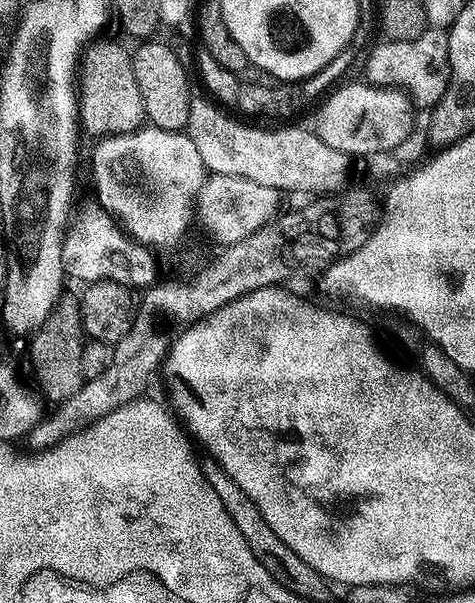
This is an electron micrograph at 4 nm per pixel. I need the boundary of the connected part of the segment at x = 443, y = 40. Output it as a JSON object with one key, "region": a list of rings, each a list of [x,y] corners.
{"region":[[[428,27],[416,39],[405,41],[384,39],[381,42],[381,45],[376,45],[369,51],[363,76],[371,84],[379,87],[398,87],[401,93],[408,94],[408,100],[417,110],[424,108],[427,110],[437,105],[450,79],[447,32],[443,29]]]}

